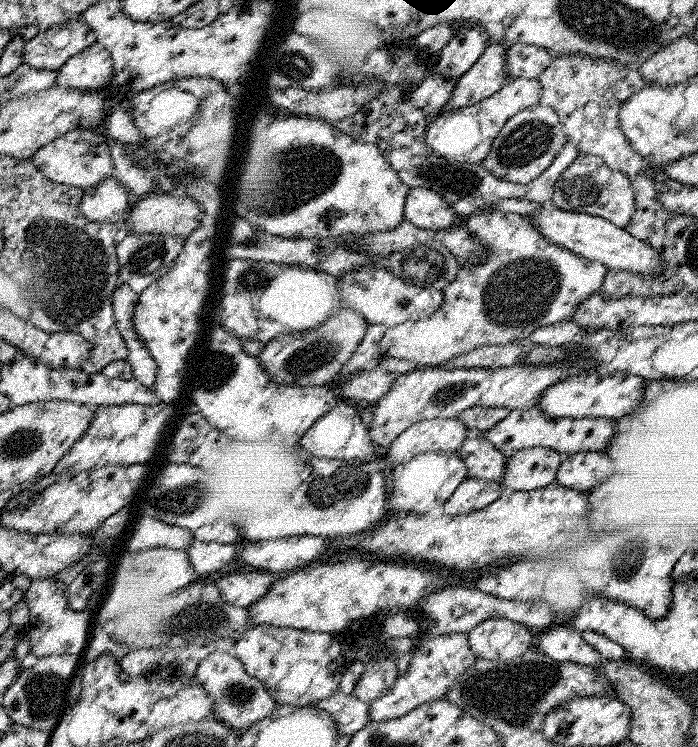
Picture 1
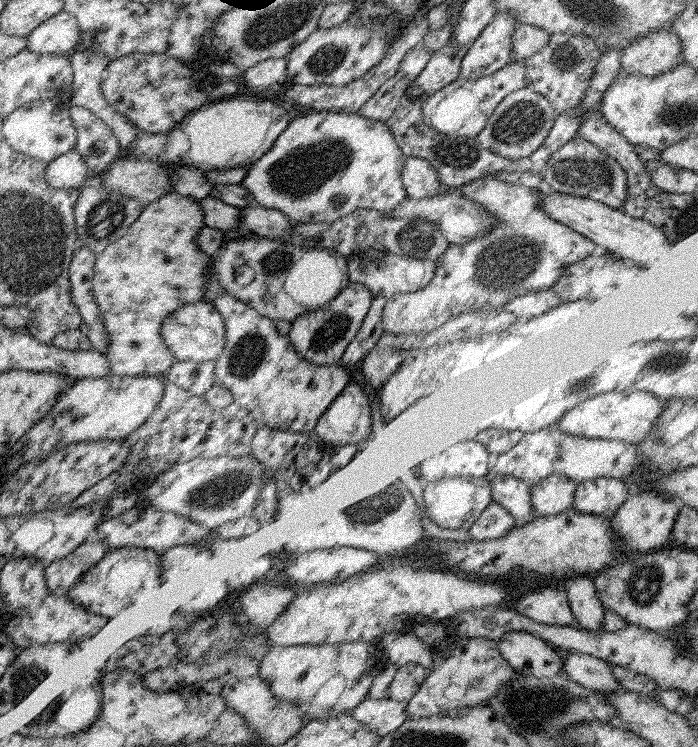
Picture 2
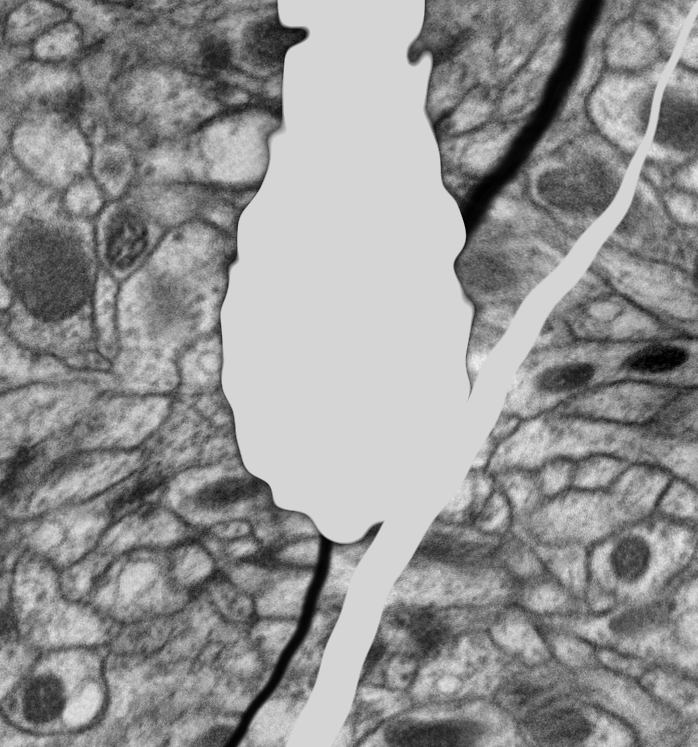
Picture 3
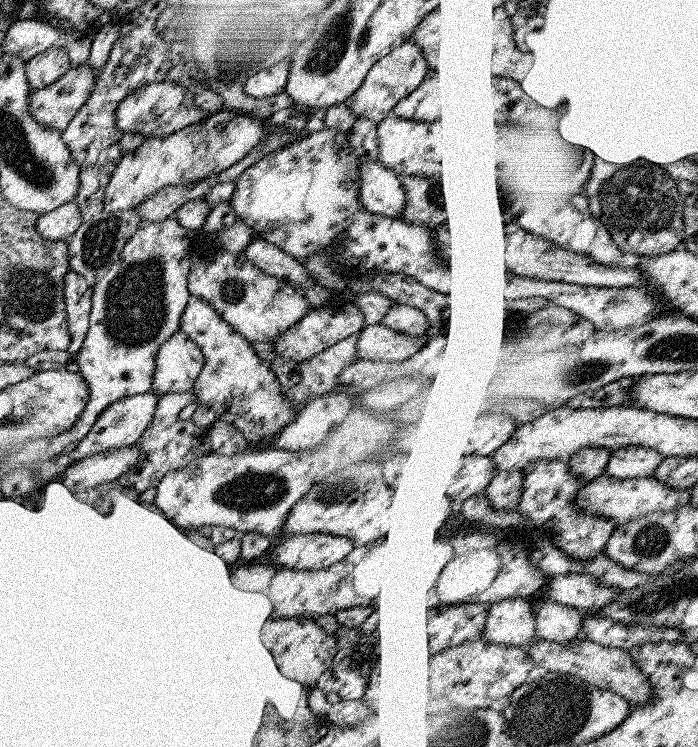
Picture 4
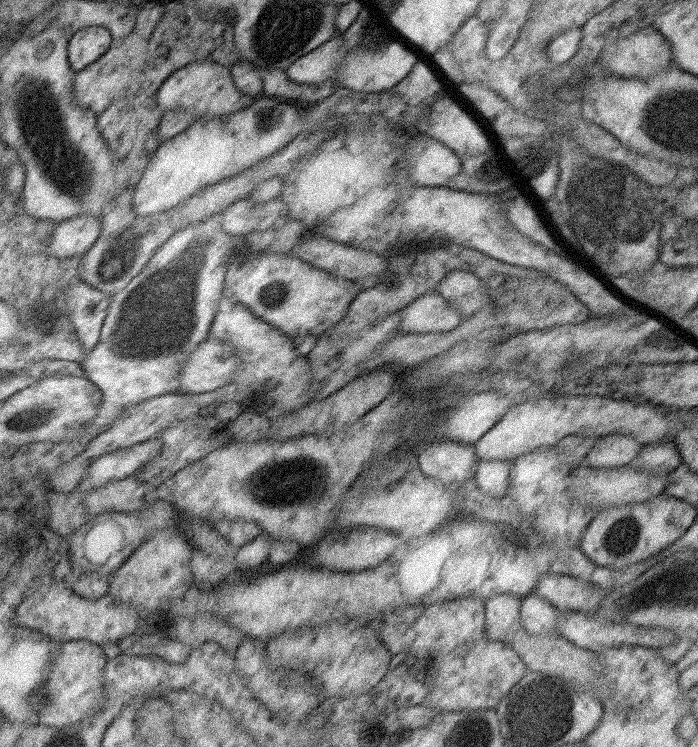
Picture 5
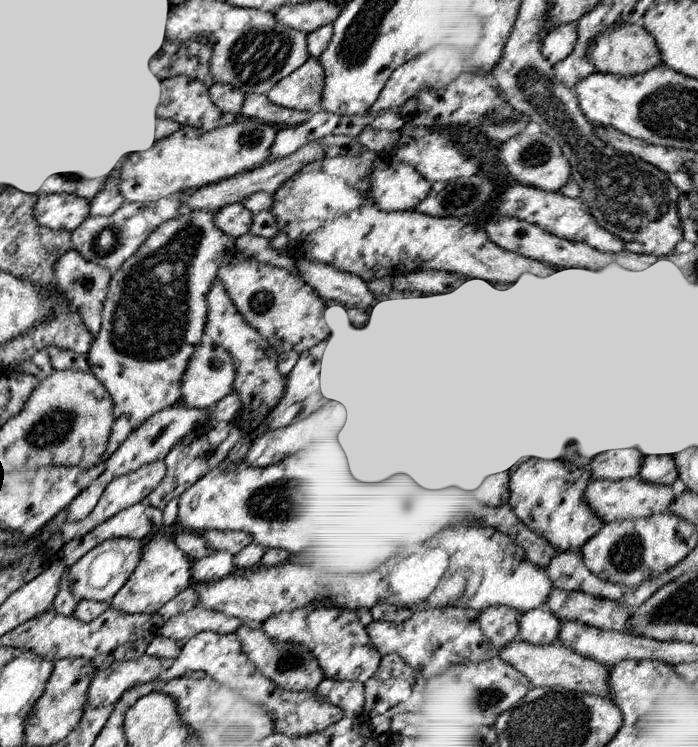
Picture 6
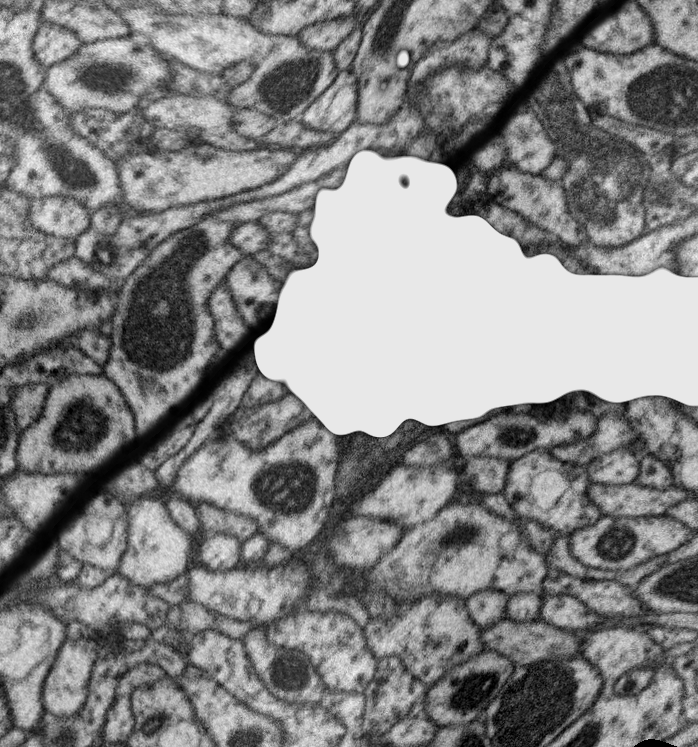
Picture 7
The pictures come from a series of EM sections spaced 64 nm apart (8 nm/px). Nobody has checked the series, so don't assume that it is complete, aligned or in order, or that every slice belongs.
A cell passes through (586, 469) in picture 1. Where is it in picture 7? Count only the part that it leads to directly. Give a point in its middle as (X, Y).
(622, 468)

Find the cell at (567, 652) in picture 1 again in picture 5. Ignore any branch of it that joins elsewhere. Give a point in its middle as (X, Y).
(536, 615)

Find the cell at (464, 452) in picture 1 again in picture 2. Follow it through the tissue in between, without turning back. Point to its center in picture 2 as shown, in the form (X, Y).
(514, 495)

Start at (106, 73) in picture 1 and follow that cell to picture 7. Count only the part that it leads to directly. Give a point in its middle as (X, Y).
(53, 43)

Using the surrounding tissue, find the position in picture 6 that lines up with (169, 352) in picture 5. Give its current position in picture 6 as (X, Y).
(168, 352)

